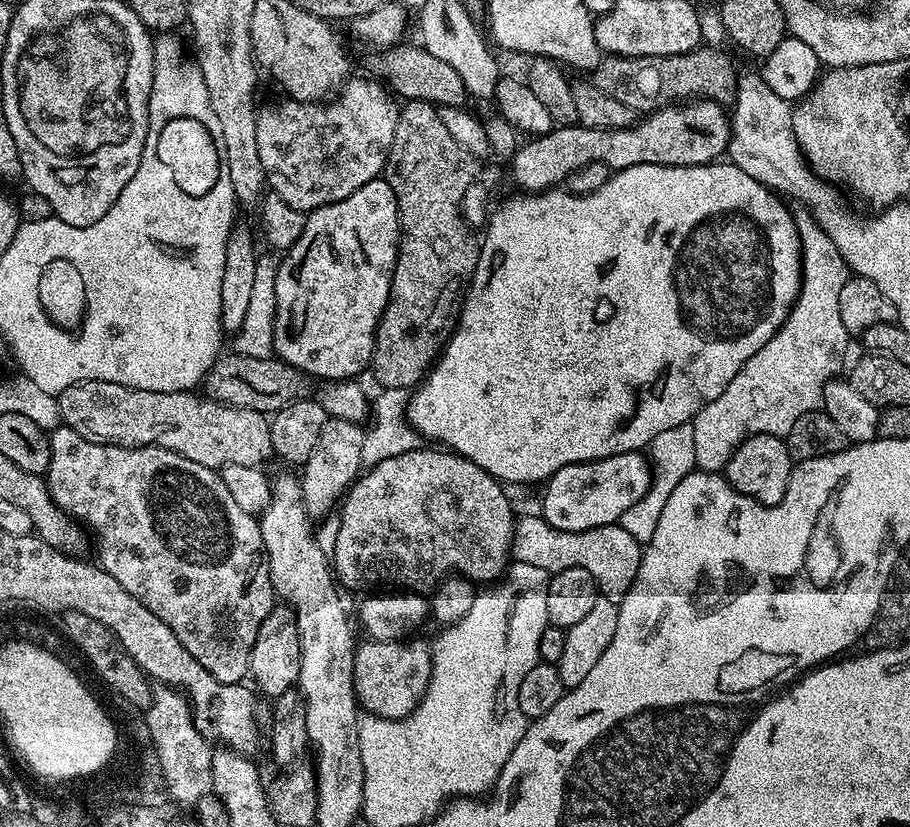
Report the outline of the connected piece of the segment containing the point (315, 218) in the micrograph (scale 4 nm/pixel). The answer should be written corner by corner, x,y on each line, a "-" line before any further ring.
383,178
366,182
366,186
354,190
354,194
307,213
302,238
298,238
298,242
280,256
274,282
275,355
309,377
356,378
363,368
365,371
372,362
376,327
386,310
399,246
400,215
396,209
394,190

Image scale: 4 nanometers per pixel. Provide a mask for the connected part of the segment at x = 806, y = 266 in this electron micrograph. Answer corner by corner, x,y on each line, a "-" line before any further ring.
800,210
795,217
800,235
802,275
792,312
774,338
734,374
730,386
692,420
694,462
701,472
720,472
734,449
746,438
758,434
787,437
790,426
794,426
802,414
821,407
825,388
844,364
850,334
846,326
842,326
842,314
838,314
838,297
842,286
850,279
849,266
838,246
830,242
830,234
820,228
811,212

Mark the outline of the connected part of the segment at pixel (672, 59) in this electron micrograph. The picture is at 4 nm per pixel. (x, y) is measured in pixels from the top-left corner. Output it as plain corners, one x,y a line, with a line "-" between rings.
701,46
686,54
669,56
609,56
590,73
590,82
606,95
630,106
637,114
654,112
665,104
694,99
731,105
736,99
738,71
726,53
716,46

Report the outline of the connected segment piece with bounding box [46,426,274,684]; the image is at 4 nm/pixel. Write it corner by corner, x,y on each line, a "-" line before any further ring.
63,426
56,428
49,435
48,441
50,442
50,466
46,473
46,483
52,495
52,501
67,516
72,517
81,525
87,526
90,532
90,527
92,527
91,535
94,537
94,548
96,544
96,552
100,555
98,557
100,567
105,568
110,574
110,578
115,578
122,585
122,590
134,594
134,598
138,598
138,602
142,602
142,606
146,606
146,610
150,610
150,614
158,614
158,618
162,618
162,622
166,622
166,626
170,626
170,630
178,638
178,642
182,642
182,646
186,646
186,650
190,650
190,654
194,654
194,658
198,658
198,662
202,662
202,666
206,666
206,670
210,670
210,674
214,674
214,678
218,678
218,682
223,684
241,683
249,675
250,654
254,650
254,638
258,638
258,626
262,626
262,618
266,618
266,614
270,614
270,610
274,607
272,588
264,588
264,590
260,588
260,600
240,598
242,584
244,584
242,580
244,580
246,568
250,566
250,562
240,562
240,560
244,560
244,558
252,560
256,549
262,546
257,517
251,512
242,510
242,506
238,506
238,502
234,502
230,490
226,490
226,484
222,482
217,469
207,468
198,462
190,462
190,458
177,452
151,446
123,448
117,444
95,444
82,438
82,434

